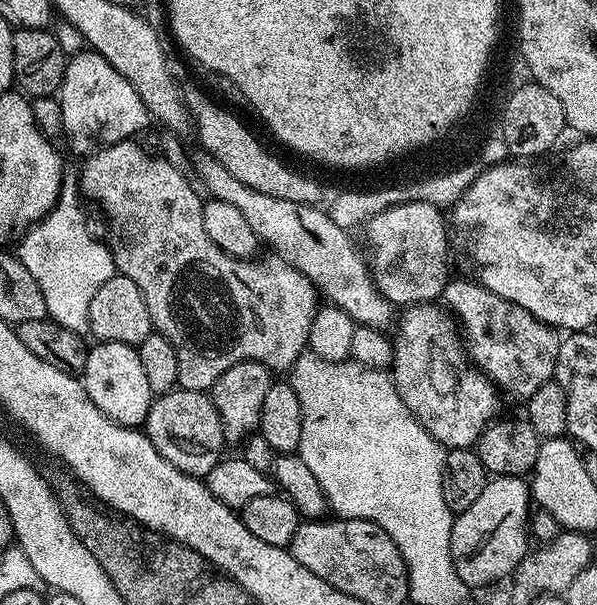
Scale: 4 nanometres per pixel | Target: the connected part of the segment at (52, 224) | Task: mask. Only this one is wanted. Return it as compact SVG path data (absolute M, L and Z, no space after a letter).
M65 180L60 188L56 206L19 238L20 262L34 275L34 283L46 299L51 320L81 335L89 332L90 303L106 279L117 276L111 248L92 234L84 222L84 209L80 206L82 194L75 180Z

